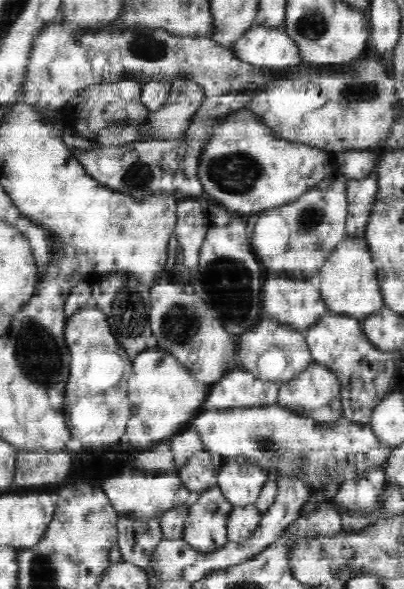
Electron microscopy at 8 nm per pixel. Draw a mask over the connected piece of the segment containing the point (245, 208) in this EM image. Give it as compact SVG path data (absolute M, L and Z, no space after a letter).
M234 113L226 116L224 121L218 121L218 125L213 128L211 137L207 140L207 143L203 146L198 165L198 177L200 177L200 183L204 187L204 194L211 200L214 200L215 204L220 204L230 208L230 212L240 212L240 214L252 214L252 212L273 210L275 207L289 204L291 201L297 200L302 194L310 188L316 187L321 181L327 178L330 174L336 171L336 159L333 154L322 148L314 148L306 144L279 139L271 134L270 128L265 124L258 124L258 120L254 120L254 116L250 116L248 113Z

